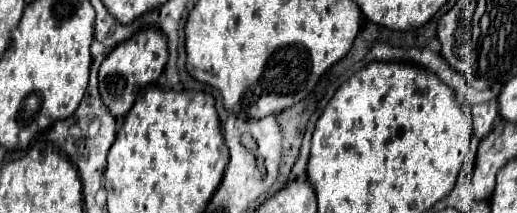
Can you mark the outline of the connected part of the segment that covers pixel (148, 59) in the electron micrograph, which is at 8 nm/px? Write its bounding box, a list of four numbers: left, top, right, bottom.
[99,27,169,117]

